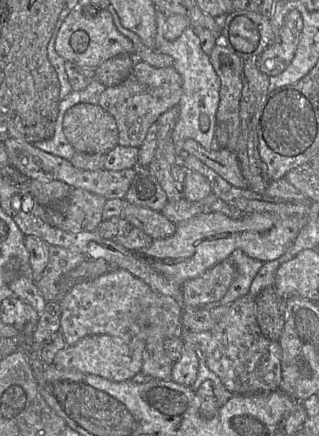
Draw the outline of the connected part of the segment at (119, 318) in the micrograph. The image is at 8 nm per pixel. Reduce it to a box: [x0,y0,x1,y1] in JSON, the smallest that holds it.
[51,269,182,380]

